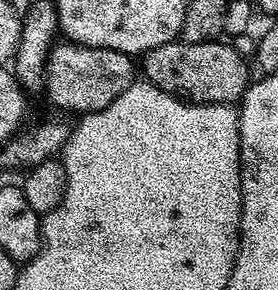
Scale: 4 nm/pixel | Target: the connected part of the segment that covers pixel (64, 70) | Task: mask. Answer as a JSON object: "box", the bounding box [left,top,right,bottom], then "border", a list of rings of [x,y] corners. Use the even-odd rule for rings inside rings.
{"box":[44,40,136,115],"border":[[[63,40],[55,44],[46,60],[44,94],[46,93],[47,99],[56,108],[63,109],[66,113],[74,113],[73,115],[95,113],[108,107],[112,99],[120,99],[120,95],[128,91],[128,87],[135,79],[136,61],[131,54]]]}

